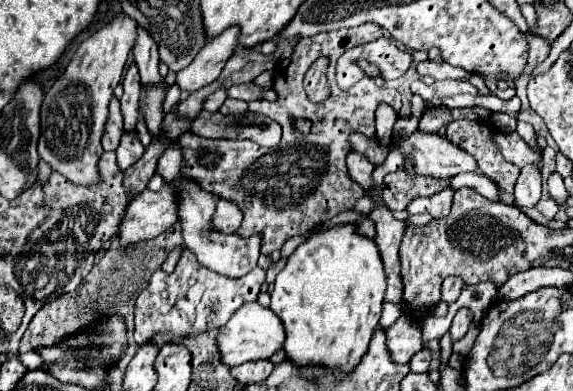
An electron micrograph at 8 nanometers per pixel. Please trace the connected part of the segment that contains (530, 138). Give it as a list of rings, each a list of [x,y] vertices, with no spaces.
[[[518,121],[516,132],[525,140],[526,144],[537,154],[541,154],[543,156],[543,152],[537,147],[537,133],[533,129],[533,127],[523,121]]]

